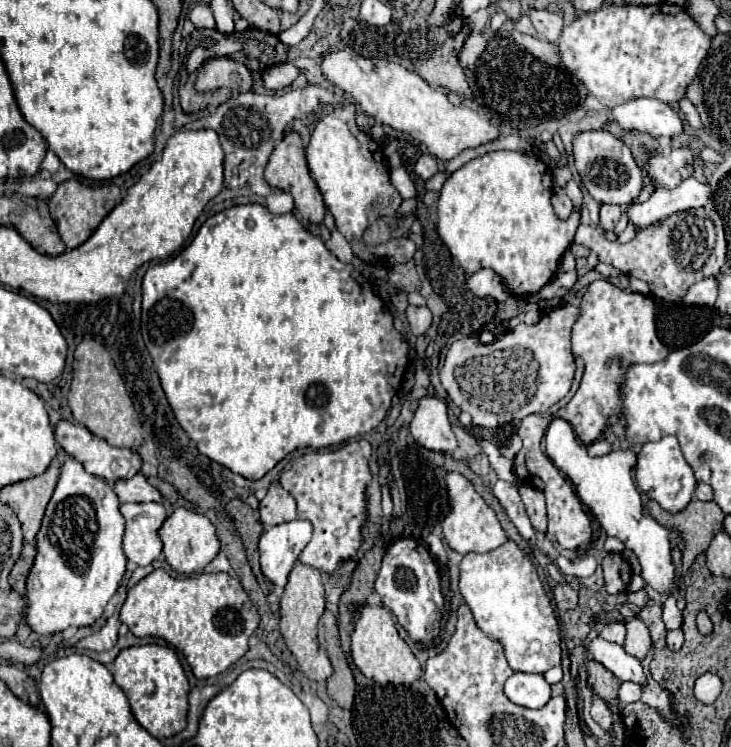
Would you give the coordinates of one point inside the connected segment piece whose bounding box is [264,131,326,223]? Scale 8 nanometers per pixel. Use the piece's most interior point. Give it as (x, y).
(287, 169)

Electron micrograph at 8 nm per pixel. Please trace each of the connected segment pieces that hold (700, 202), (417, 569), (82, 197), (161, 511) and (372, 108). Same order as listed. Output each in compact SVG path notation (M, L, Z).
M694 177L684 179L674 191L654 191L652 197L644 203L636 203L626 207L628 221L638 227L638 231L648 229L656 221L670 217L676 211L686 211L694 207L704 207L710 201L710 187L706 183L698 183Z
M414 539L394 541L382 559L382 567L378 571L374 589L380 595L382 605L396 615L398 623L408 631L414 643L430 647L440 639L444 625L438 603L444 603L444 595L440 591L438 567L424 545L420 545Z
M76 179L64 181L58 185L56 193L50 197L48 205L50 205L50 215L56 221L58 233L62 237L62 241L66 243L68 249L76 249L80 247L102 223L102 219L122 201L120 189L116 185L102 185L102 187L86 187L82 183L78 183Z
M122 503L120 513L126 519L124 553L128 561L144 567L162 553L162 539L158 529L168 513L162 503Z
M336 51L324 57L322 71L332 85L352 95L366 115L396 131L412 135L416 141L426 145L430 155L442 161L450 161L464 149L480 147L500 137L500 131L488 119L480 117L466 105L452 105L444 91L430 87L416 73L410 73L392 61L354 59L348 51Z

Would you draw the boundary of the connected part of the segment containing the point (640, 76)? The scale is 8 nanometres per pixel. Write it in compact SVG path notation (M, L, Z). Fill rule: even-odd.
M672 3L608 5L592 13L582 13L570 25L566 25L560 35L558 49L562 65L586 85L592 97L610 109L636 97L654 97L672 107L678 107L680 99L686 95L686 89L694 81L700 63L708 55L710 43L712 37L700 29L700 25L688 15L684 7Z

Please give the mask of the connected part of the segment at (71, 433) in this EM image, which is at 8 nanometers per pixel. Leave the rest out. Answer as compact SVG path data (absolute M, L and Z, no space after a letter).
M60 421L56 427L54 427L54 435L56 435L56 441L62 445L62 449L72 455L74 459L78 459L84 469L96 477L102 477L110 483L118 481L118 479L128 479L128 477L134 477L140 467L142 467L142 457L134 451L134 449L120 449L120 447L112 447L108 445L104 439L96 437L94 433L90 433L84 425L74 425L70 421Z

